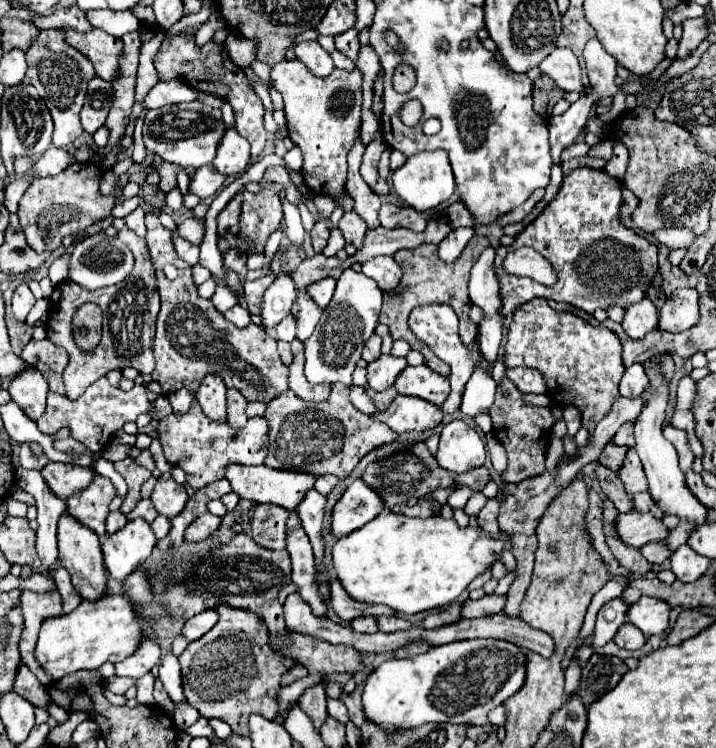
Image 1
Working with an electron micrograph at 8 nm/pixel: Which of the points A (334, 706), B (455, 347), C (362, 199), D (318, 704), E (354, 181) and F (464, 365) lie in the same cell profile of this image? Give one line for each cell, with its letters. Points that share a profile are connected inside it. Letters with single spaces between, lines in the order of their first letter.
A
B F
C E
D

